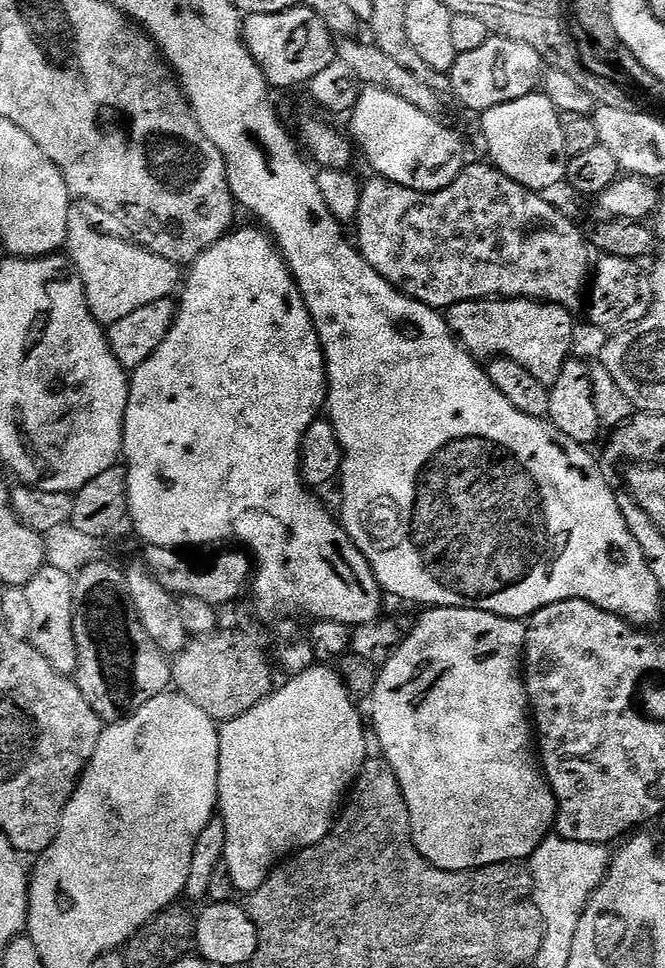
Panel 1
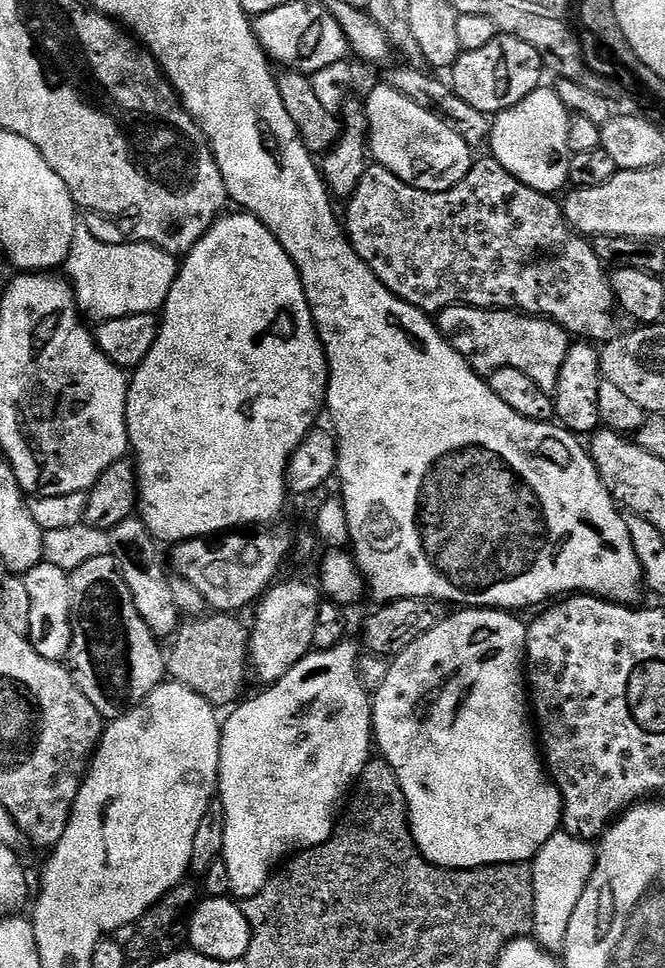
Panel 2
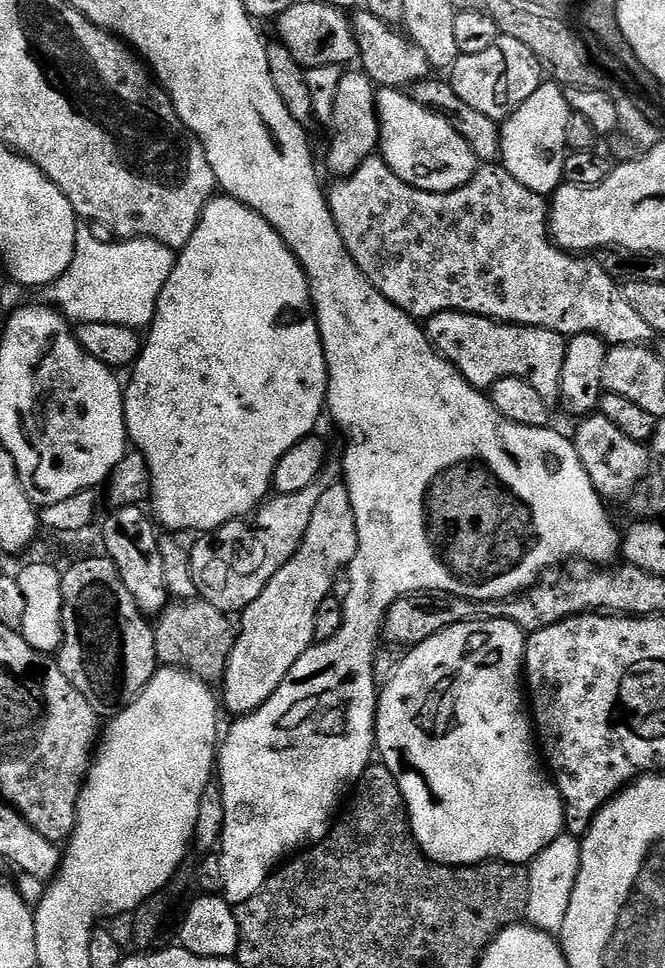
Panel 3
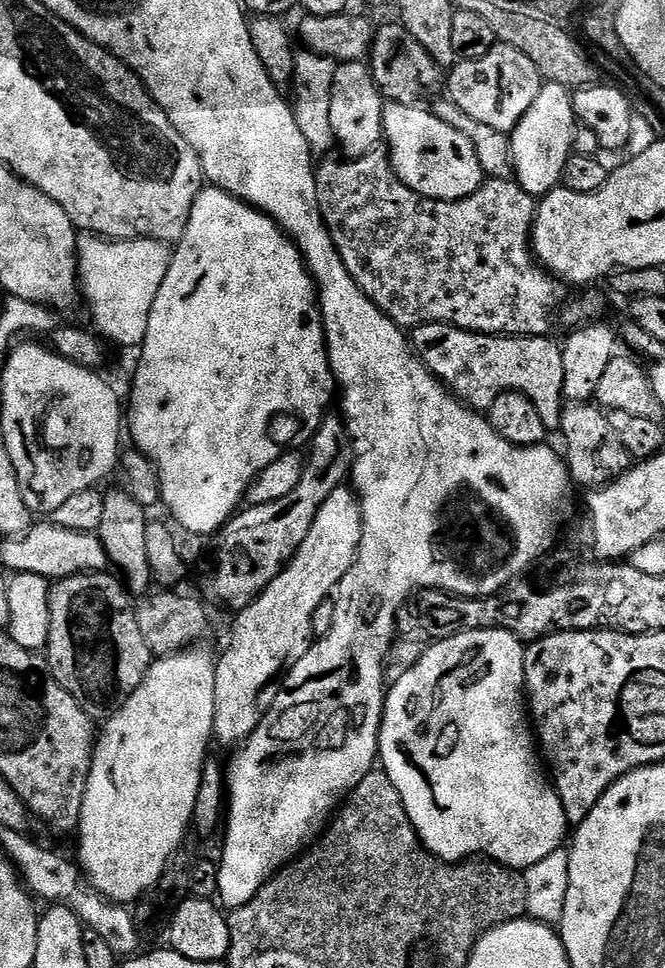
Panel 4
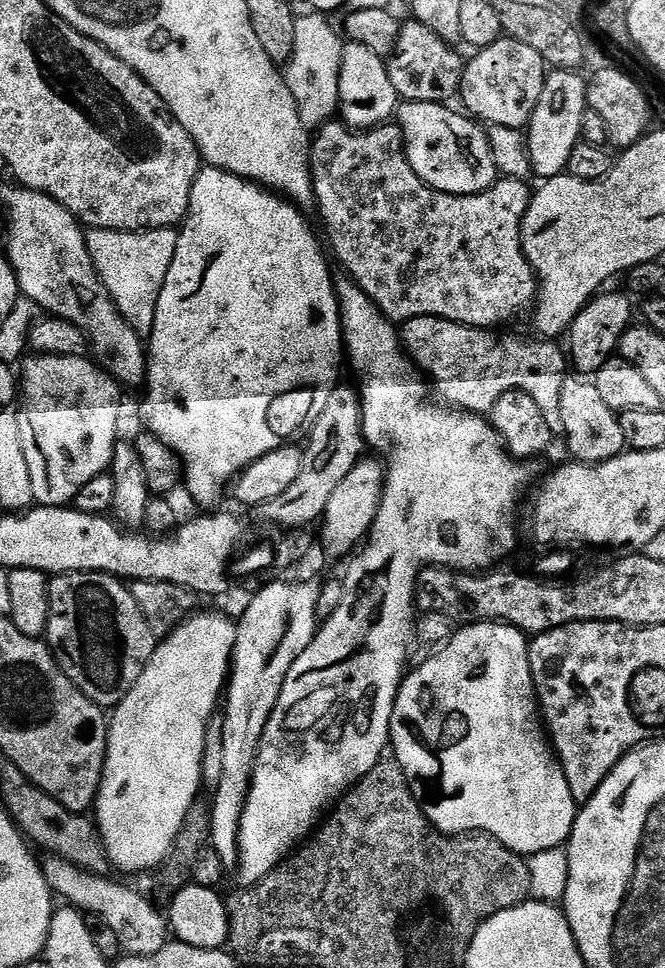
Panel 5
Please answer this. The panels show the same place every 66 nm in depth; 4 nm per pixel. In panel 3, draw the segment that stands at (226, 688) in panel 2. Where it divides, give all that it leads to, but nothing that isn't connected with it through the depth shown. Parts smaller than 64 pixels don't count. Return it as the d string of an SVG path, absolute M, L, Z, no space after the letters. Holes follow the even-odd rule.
M202 598L173 599L168 607L155 617L156 659L161 665L182 668L199 676L205 682L223 681L230 654L234 650L237 629L229 613L210 606Z

